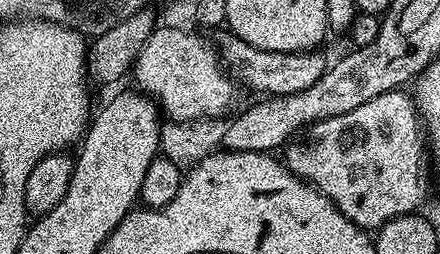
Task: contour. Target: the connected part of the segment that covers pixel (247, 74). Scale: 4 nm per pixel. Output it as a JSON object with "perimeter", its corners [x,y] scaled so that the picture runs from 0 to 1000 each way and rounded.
{"perimeter":[[[523,122],[500,126],[498,138],[493,205],[509,260],[545,339],[564,335],[575,362],[589,366],[580,374],[645,382],[666,374],[675,358],[693,358],[693,343],[711,343],[711,327],[720,327],[720,311],[730,311],[748,268],[748,240],[741,240],[730,217],[732,205],[725,201],[693,209],[602,201],[600,193],[577,193],[566,169],[557,169]]]}

